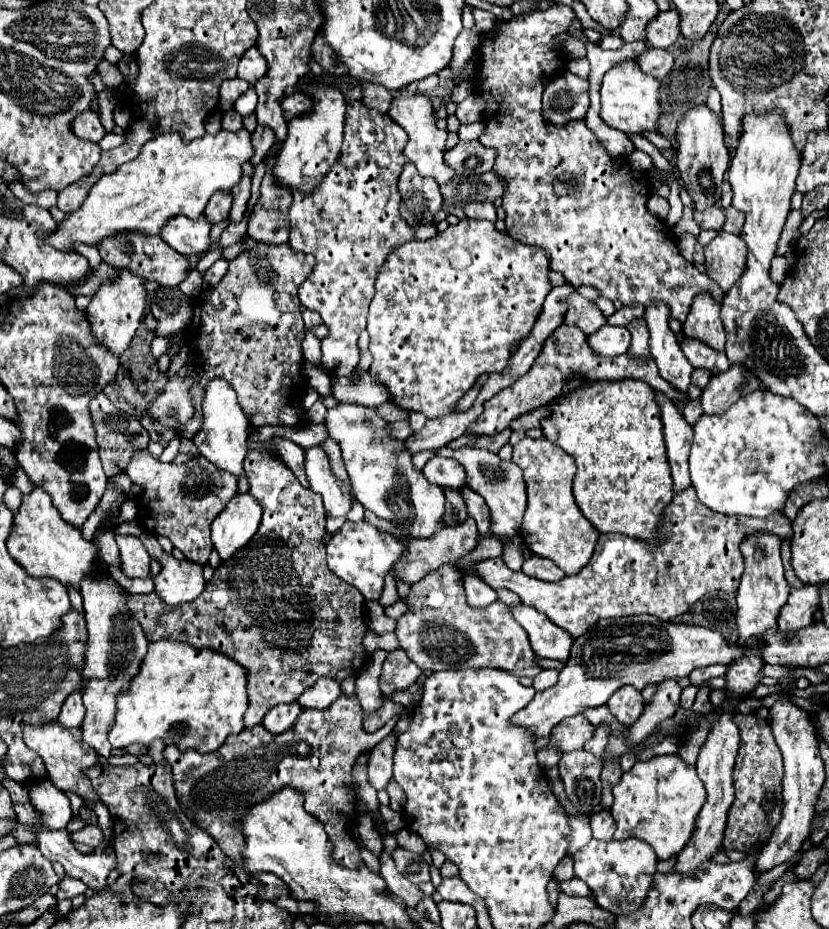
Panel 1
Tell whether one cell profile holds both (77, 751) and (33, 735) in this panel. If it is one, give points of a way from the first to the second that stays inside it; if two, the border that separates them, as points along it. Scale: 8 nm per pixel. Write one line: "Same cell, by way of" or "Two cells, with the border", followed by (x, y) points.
Same cell, by way of (56, 745)

